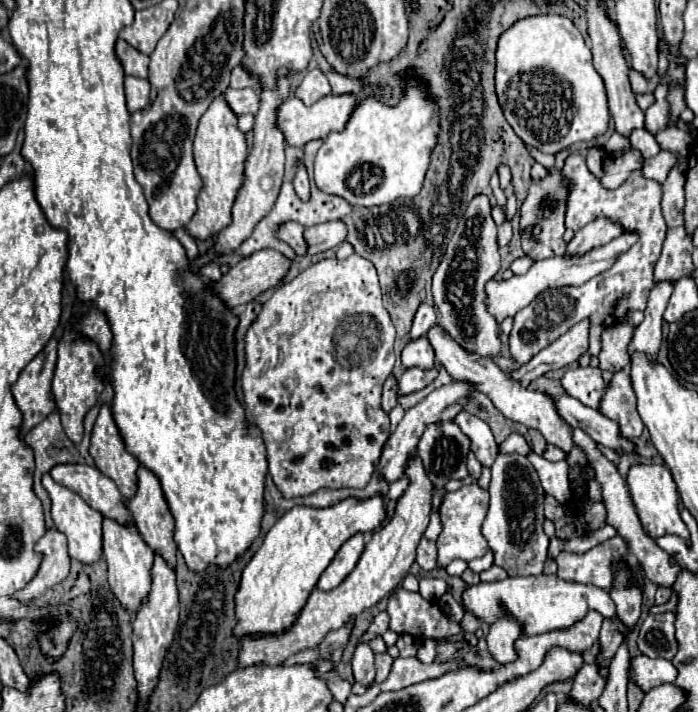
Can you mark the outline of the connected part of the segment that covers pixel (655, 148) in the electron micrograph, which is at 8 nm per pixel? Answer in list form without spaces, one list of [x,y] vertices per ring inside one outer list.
[[[643,127],[639,131],[631,131],[629,135],[629,141],[631,141],[631,147],[635,147],[637,151],[641,151],[643,159],[651,159],[653,155],[657,155],[661,149],[655,141],[655,137],[651,133],[647,133]]]

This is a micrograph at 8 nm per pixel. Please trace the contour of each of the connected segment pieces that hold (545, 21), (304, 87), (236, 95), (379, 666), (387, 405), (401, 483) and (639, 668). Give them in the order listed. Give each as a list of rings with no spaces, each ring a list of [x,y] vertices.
[[[533,15],[519,19],[519,23],[513,23],[507,31],[503,31],[497,43],[495,89],[499,105],[513,131],[521,137],[521,141],[543,153],[555,155],[577,141],[589,141],[607,131],[609,107],[603,79],[593,67],[591,49],[585,45],[581,33],[563,15]]]
[[[319,69],[309,71],[309,73],[303,77],[303,81],[297,85],[297,89],[295,89],[295,97],[299,97],[299,99],[301,99],[303,103],[307,103],[307,105],[319,101],[321,97],[325,97],[325,95],[329,95],[329,93],[331,93],[329,81],[327,81],[327,77],[323,75],[323,71],[319,71]]]
[[[245,87],[245,89],[227,89],[225,91],[225,99],[229,103],[229,107],[233,109],[233,113],[243,115],[243,113],[251,113],[255,115],[259,111],[259,95],[255,89]]]
[[[387,653],[375,655],[375,669],[377,669],[375,683],[383,683],[383,679],[387,679],[387,675],[391,671],[391,663],[393,663],[393,657],[391,655],[387,655]]]
[[[391,375],[385,385],[383,385],[383,397],[381,397],[381,405],[385,411],[391,411],[397,405],[397,379]]]
[[[401,477],[399,481],[395,481],[395,483],[391,483],[391,487],[389,487],[389,493],[387,493],[387,497],[391,499],[391,501],[397,501],[401,495],[403,495],[403,491],[409,487],[409,479],[407,477]]]
[[[637,655],[631,659],[629,679],[643,693],[663,683],[673,683],[675,677],[677,677],[677,669],[667,659],[651,659],[647,655]]]

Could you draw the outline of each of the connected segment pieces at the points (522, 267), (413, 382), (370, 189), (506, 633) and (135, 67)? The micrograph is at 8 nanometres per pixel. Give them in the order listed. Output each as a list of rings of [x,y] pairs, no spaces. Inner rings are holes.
[[[523,255],[523,257],[519,257],[519,259],[515,259],[515,261],[511,263],[511,271],[513,271],[515,275],[527,273],[527,271],[529,271],[529,267],[531,267],[533,263],[535,263],[533,259],[527,259],[527,255]]]
[[[437,365],[433,369],[427,369],[427,371],[423,371],[419,367],[409,367],[409,369],[405,369],[405,373],[399,379],[399,395],[419,391],[425,385],[429,385],[435,377],[437,377]]]
[[[411,81],[405,97],[397,107],[387,107],[381,99],[369,97],[357,105],[343,133],[331,133],[315,157],[315,185],[319,191],[343,197],[353,207],[371,207],[391,203],[399,197],[415,197],[421,191],[423,177],[429,165],[429,153],[435,145],[435,135],[439,131],[439,117],[435,103],[427,91]]]
[[[499,619],[489,627],[487,645],[493,653],[493,659],[497,663],[509,663],[517,659],[515,653],[515,641],[521,637],[521,627],[513,619]]]
[[[117,39],[115,43],[115,55],[119,59],[119,63],[123,65],[125,75],[133,75],[133,77],[147,77],[147,63],[149,57],[145,57],[143,53],[139,53],[137,49],[133,49],[131,45],[127,45],[123,39]]]

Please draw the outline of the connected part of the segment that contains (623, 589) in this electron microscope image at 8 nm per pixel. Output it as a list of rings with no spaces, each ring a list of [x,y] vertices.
[[[623,567],[623,571],[615,575],[615,587],[611,587],[609,595],[617,605],[617,617],[631,629],[641,615],[641,587],[637,583],[635,587],[627,587],[627,579],[635,579],[635,573]]]

